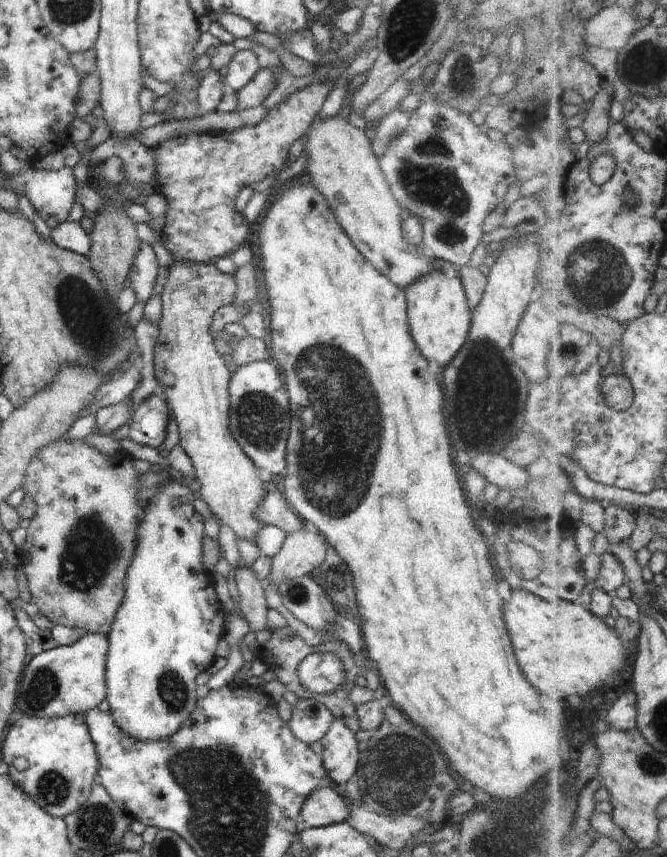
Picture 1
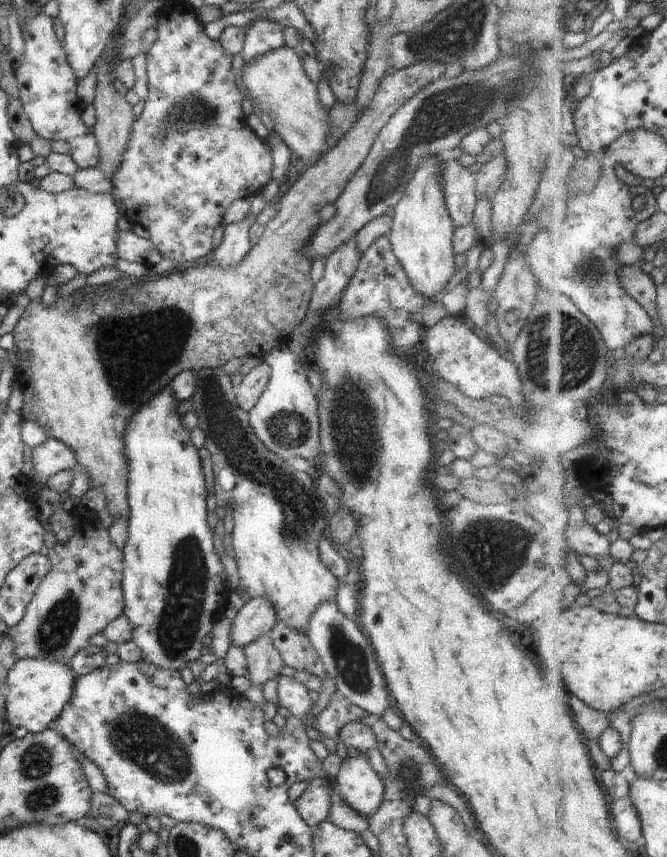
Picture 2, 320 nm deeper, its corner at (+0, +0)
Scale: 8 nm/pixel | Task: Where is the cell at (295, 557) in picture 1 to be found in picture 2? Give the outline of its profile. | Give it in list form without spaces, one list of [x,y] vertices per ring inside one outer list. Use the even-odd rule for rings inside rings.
[[[268,598],[249,599],[232,620],[232,645],[242,649],[260,636],[269,635],[279,622],[276,616],[278,614]]]

